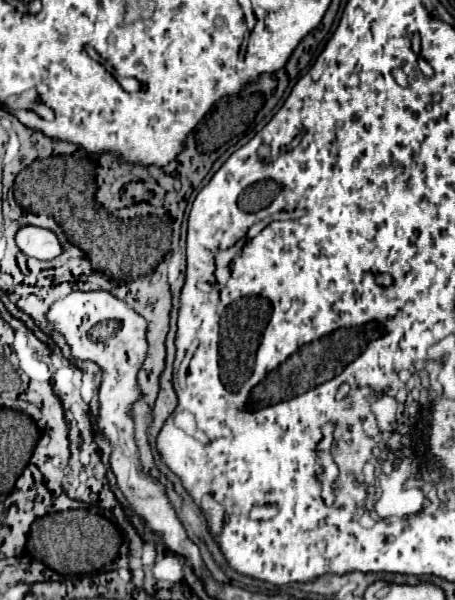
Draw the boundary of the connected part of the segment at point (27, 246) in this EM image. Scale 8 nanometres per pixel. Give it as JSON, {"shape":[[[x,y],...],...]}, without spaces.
{"shape":[[[26,226],[26,228],[18,230],[16,242],[24,254],[34,256],[38,260],[52,260],[62,252],[56,234],[46,228]]]}

